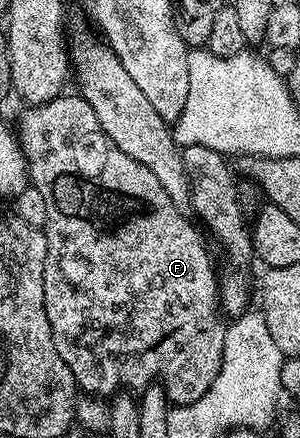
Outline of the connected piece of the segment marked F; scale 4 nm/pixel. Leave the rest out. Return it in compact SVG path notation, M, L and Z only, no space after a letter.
M65 92L45 105L28 108L20 118L18 137L26 159L29 183L36 186L38 192L42 192L42 196L50 200L46 208L48 219L42 228L48 245L44 265L44 303L54 336L54 348L58 348L58 356L66 360L66 368L70 368L77 387L85 395L112 396L123 391L123 386L140 392L158 380L168 396L169 403L185 406L198 400L204 395L206 388L214 384L214 376L218 376L228 327L220 308L218 273L216 274L215 268L212 267L212 258L204 247L204 238L192 227L189 215L179 210L174 200L170 200L170 196L166 196L166 188L158 184L158 176L154 176L150 168L138 164L138 160L130 160L130 156L126 156L126 152L122 152L122 148L118 148L118 144L114 144L114 140L110 140L106 132L102 132L102 124L98 124L94 108L90 108L88 101L81 98L79 93Z

